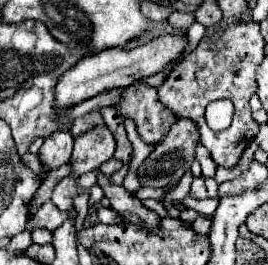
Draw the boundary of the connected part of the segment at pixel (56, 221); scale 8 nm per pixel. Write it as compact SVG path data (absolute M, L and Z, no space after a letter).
M46 202L44 206L38 208L34 218L30 218L26 226L28 230L34 230L36 226L44 226L50 232L54 232L58 226L62 226L62 222L66 222L66 218L70 218L70 212L60 212L58 208L54 208L52 202Z

